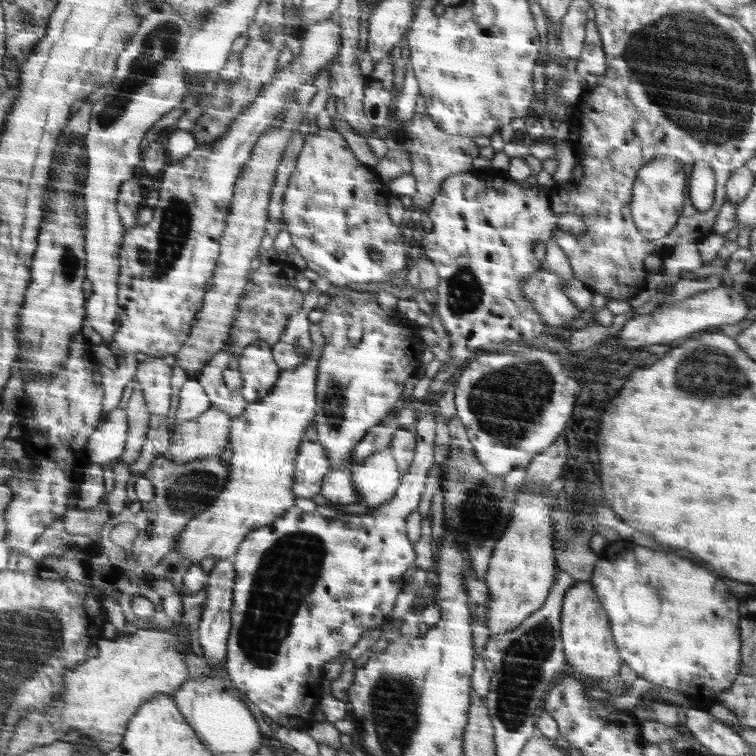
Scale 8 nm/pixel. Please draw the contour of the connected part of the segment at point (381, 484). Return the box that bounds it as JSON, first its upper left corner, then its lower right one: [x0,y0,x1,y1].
[348,447,402,510]

